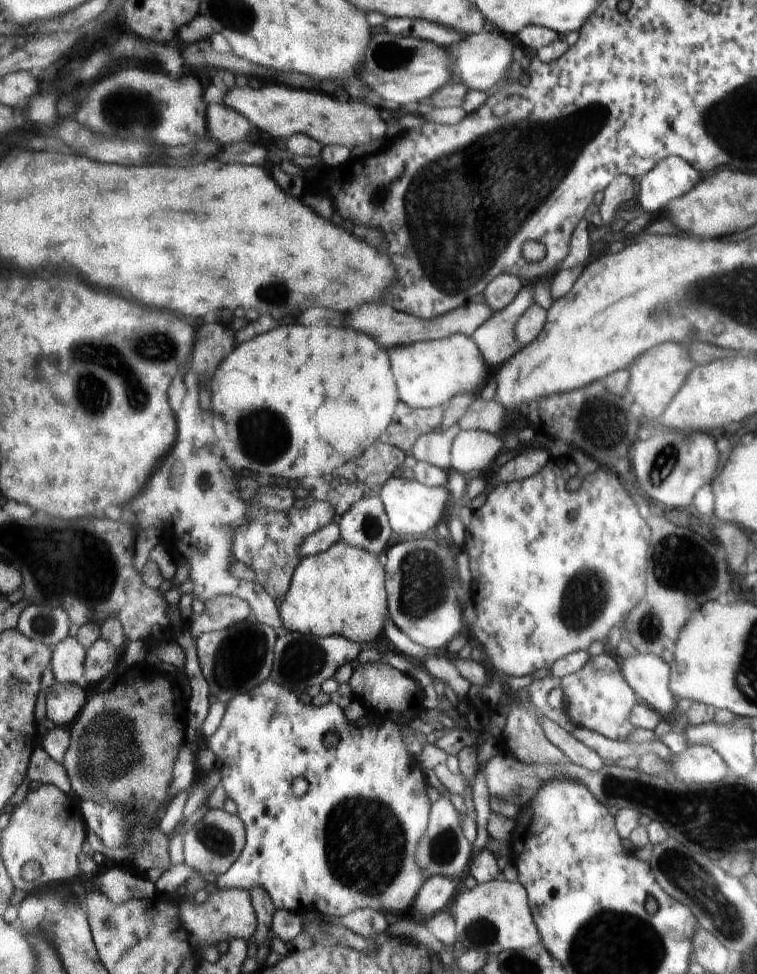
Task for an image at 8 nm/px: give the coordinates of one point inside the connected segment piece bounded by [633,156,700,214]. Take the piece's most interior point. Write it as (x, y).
(675, 179)

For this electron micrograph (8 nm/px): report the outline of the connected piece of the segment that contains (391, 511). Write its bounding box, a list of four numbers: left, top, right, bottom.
[379,476,451,538]

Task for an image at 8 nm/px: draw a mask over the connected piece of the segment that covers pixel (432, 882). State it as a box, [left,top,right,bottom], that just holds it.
[415,876,457,918]

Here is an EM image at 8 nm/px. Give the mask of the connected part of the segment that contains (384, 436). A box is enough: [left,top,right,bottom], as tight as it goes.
[376,400,446,452]

